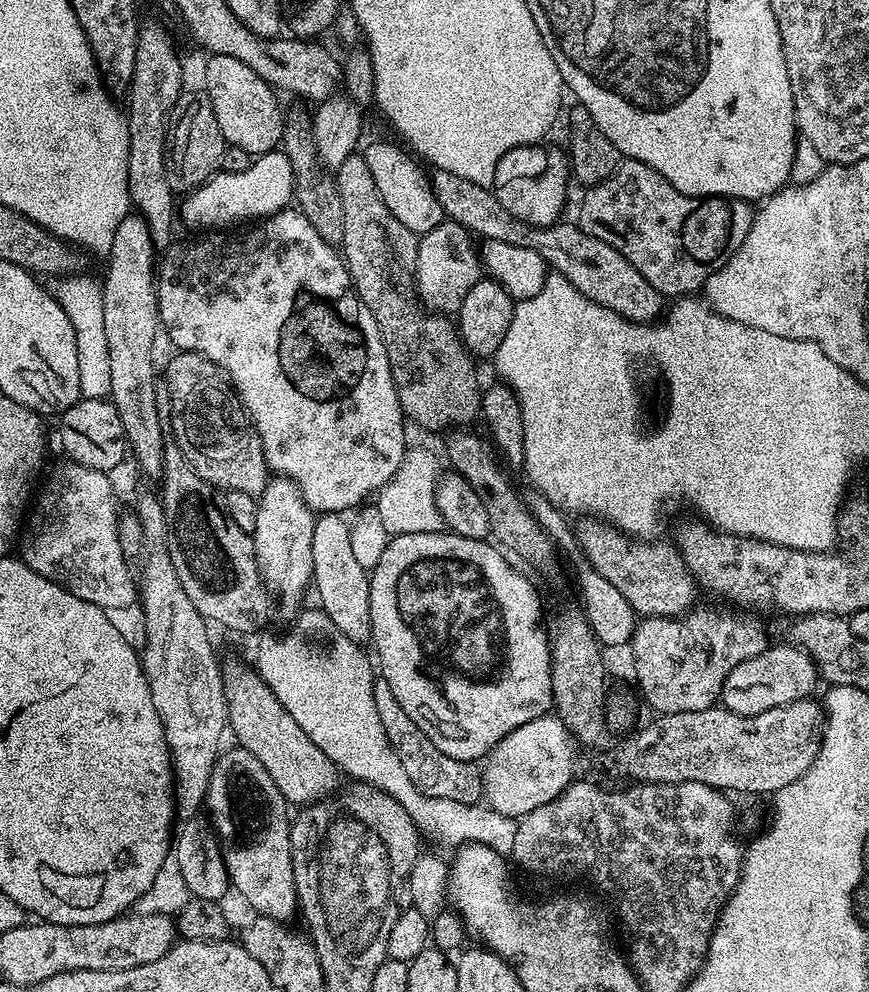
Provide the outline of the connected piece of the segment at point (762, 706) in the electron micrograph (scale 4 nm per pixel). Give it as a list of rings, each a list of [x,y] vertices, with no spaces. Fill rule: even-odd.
[[[773,643],[764,648],[762,654],[746,658],[726,678],[720,691],[719,703],[734,714],[749,716],[762,714],[762,710],[774,710],[774,706],[786,706],[795,700],[803,700],[813,695],[812,687],[818,684],[818,673],[814,662],[801,648],[794,644]]]

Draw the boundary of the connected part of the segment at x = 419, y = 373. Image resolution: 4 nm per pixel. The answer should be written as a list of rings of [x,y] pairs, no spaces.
[[[353,154],[350,158],[346,158],[346,162],[342,162],[342,166],[338,166],[338,170],[334,174],[334,179],[338,194],[342,198],[342,219],[345,221],[342,229],[342,234],[344,235],[342,259],[348,266],[348,273],[352,279],[352,284],[356,288],[358,298],[366,306],[366,310],[370,310],[370,314],[374,314],[374,322],[378,322],[378,330],[382,334],[384,345],[386,346],[386,358],[390,362],[390,374],[394,378],[398,402],[402,406],[405,417],[407,417],[411,423],[413,420],[418,427],[425,428],[428,432],[440,432],[443,428],[448,428],[447,430],[460,430],[465,426],[471,425],[468,423],[470,423],[475,416],[477,419],[482,412],[480,407],[482,387],[480,388],[479,382],[476,381],[477,361],[460,340],[457,325],[453,323],[453,321],[451,324],[451,322],[448,321],[451,319],[449,319],[447,315],[433,314],[431,311],[425,310],[418,299],[416,290],[416,263],[418,262],[418,246],[420,245],[420,241],[417,233],[406,230],[406,226],[402,226],[402,222],[398,222],[398,218],[394,218],[390,214],[390,206],[386,206],[386,202],[382,202],[382,194],[378,194],[378,190],[374,186],[374,177],[370,175],[370,166],[366,166],[363,155]]]

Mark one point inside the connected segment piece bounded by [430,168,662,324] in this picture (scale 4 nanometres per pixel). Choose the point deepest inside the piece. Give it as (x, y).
(593, 266)

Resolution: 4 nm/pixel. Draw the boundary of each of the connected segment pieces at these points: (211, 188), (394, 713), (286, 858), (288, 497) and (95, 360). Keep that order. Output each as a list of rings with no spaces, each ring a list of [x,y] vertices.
[[[283,150],[265,152],[257,156],[246,170],[225,172],[212,176],[205,184],[199,184],[183,197],[184,205],[178,208],[179,219],[192,228],[228,228],[243,220],[259,222],[266,216],[281,212],[293,203],[296,190],[294,170],[290,166],[288,153]]]
[[[375,675],[372,682],[374,706],[377,707],[378,718],[381,719],[383,732],[387,736],[393,750],[398,754],[402,770],[410,777],[410,782],[427,797],[447,798],[454,802],[476,804],[483,797],[483,771],[475,761],[450,758],[442,753],[429,736],[406,714],[406,710],[398,703],[398,698],[390,689],[390,684],[381,675]]]
[[[232,746],[232,749],[221,751],[216,758],[216,765],[212,767],[208,794],[206,797],[206,812],[215,831],[220,849],[226,862],[228,878],[233,889],[247,897],[254,911],[259,916],[269,916],[271,919],[288,922],[292,915],[297,915],[298,901],[296,898],[296,883],[292,869],[292,847],[290,846],[290,805],[284,799],[282,790],[274,786],[274,778],[244,748]]]
[[[284,476],[269,479],[258,498],[258,522],[252,531],[256,551],[256,568],[260,579],[273,597],[280,599],[286,611],[295,613],[300,599],[312,584],[312,547],[316,516],[300,496],[298,486]]]
[[[83,274],[65,276],[54,288],[56,301],[66,310],[66,318],[70,318],[70,326],[74,326],[74,334],[78,342],[78,374],[80,375],[80,395],[85,400],[102,400],[109,395],[110,357],[106,344],[105,315],[103,313],[103,290],[101,281],[91,280]]]

